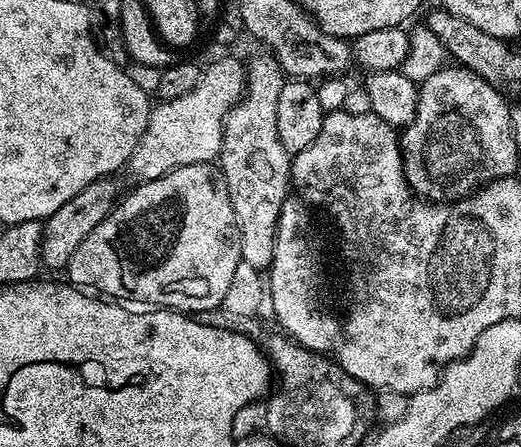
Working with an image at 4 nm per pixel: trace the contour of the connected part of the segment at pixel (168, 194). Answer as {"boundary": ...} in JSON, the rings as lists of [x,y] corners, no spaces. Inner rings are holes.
{"boundary":[[[214,163],[181,166],[161,178],[142,181],[142,183],[135,187],[139,188],[133,189],[128,196],[126,193],[119,203],[116,204],[115,209],[96,226],[93,234],[89,234],[89,238],[85,238],[85,242],[81,242],[81,246],[77,246],[77,250],[73,250],[73,258],[69,258],[65,269],[66,279],[84,290],[94,290],[104,297],[114,298],[119,302],[140,300],[143,303],[140,305],[143,306],[169,308],[184,314],[207,311],[210,308],[217,308],[219,305],[222,305],[225,298],[225,289],[228,288],[229,282],[233,278],[235,271],[237,271],[237,266],[241,260],[241,242],[239,241],[237,218],[233,214],[233,206],[229,202],[227,187],[218,167]]]}

